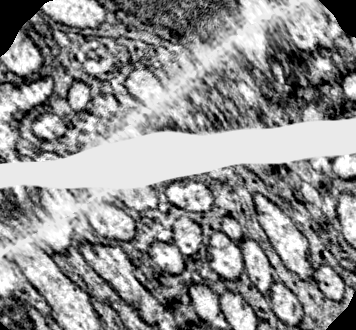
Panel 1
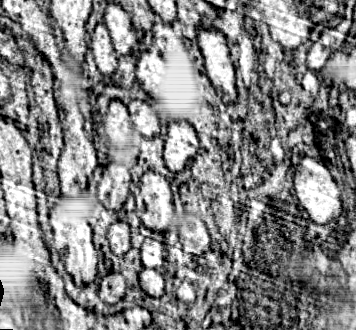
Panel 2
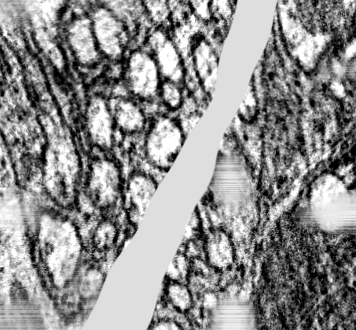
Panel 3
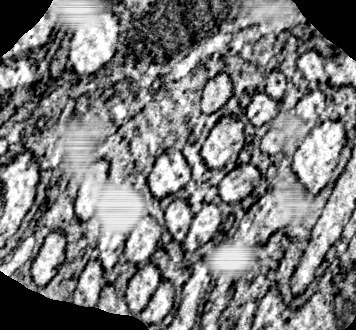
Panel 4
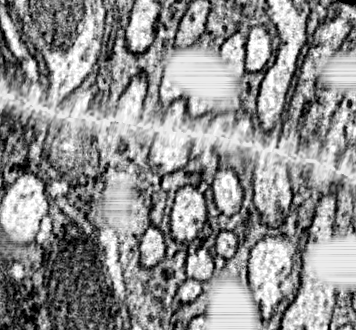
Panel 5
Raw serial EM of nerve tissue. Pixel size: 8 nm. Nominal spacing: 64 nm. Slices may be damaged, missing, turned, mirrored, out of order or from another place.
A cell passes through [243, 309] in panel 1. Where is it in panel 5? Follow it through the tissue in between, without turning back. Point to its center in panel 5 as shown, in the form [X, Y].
[232, 51]

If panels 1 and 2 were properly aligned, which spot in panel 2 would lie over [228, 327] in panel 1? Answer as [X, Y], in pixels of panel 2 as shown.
[101, 20]

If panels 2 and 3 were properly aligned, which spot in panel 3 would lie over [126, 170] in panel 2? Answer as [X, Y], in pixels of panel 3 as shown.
[111, 164]

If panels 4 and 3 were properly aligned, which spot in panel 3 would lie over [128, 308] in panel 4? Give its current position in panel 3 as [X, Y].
[111, 19]

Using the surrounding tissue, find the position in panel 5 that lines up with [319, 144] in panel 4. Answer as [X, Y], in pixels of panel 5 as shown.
[264, 270]

